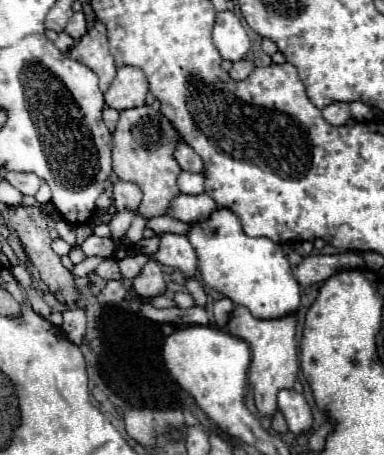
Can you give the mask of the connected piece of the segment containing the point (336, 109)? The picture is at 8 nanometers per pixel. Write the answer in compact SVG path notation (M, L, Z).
M334 102L334 104L330 104L330 106L322 108L322 114L324 114L324 118L326 118L332 126L344 126L344 124L352 118L346 102Z

